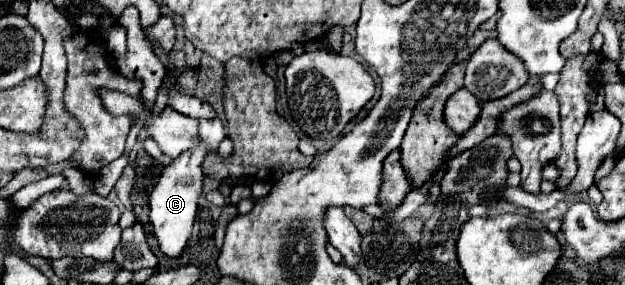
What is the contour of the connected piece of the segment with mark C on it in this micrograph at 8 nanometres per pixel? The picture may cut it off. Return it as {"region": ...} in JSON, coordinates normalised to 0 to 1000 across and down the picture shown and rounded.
{"region":[[[352,414],[320,421],[320,505],[317,505],[317,519],[294,533],[291,547],[275,561],[272,582],[259,589],[259,618],[253,625],[253,646],[240,681],[240,772],[246,793],[246,821],[253,835],[256,877],[266,898],[288,898],[301,835],[304,835],[307,786],[310,786],[310,765],[317,751],[317,702],[323,681],[323,632],[326,632],[320,575],[323,575],[326,547],[333,540],[333,526],[349,512],[358,491],[358,477],[362,470],[358,470]]]}

